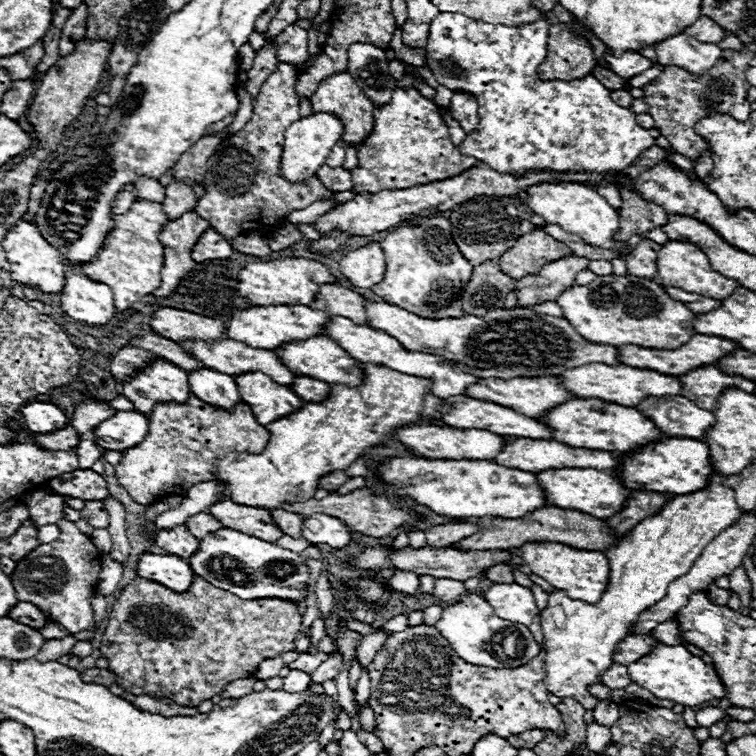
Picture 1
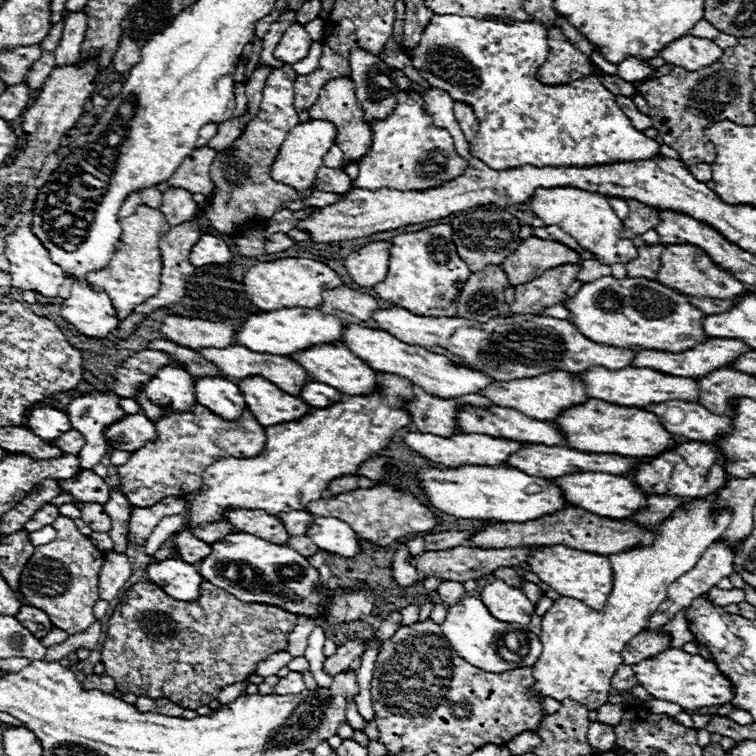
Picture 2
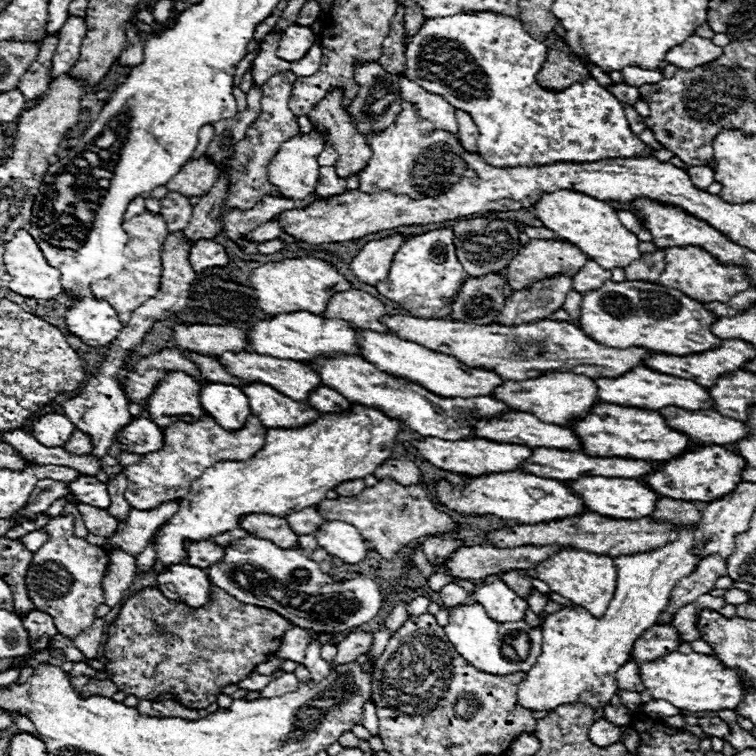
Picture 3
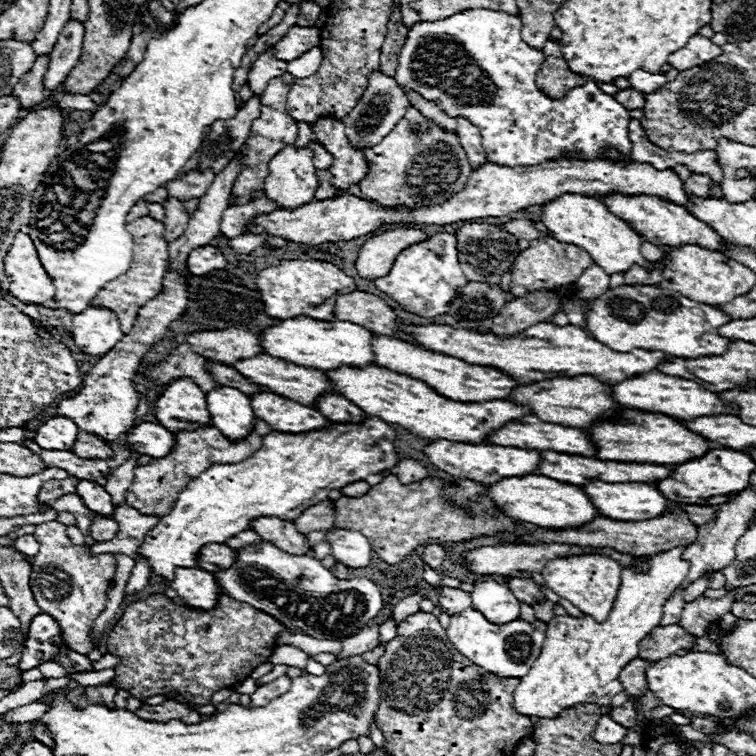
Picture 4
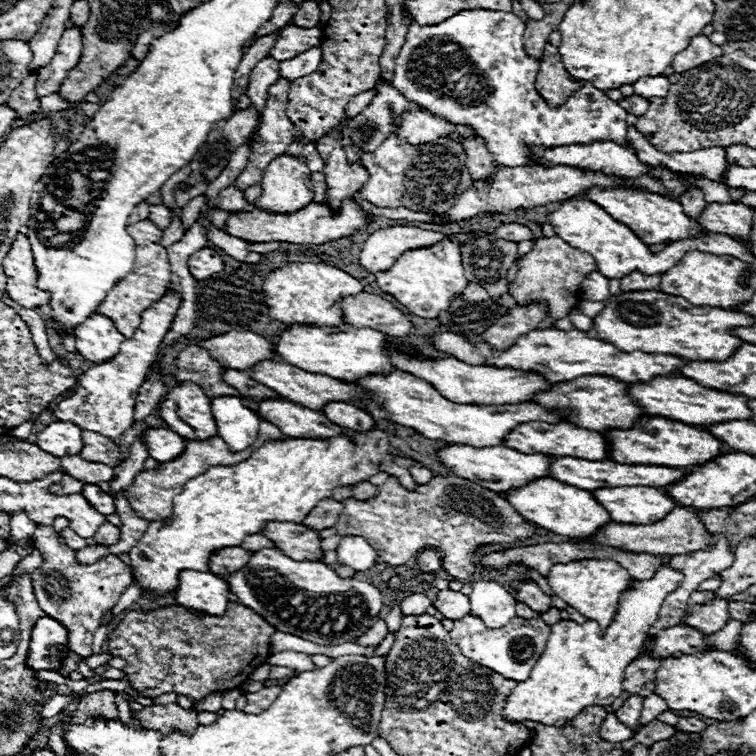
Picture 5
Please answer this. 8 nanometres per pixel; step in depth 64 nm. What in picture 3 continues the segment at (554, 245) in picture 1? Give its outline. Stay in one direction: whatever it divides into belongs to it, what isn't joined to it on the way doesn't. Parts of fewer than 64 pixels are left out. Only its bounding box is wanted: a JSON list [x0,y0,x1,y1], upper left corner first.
[506,240,588,290]

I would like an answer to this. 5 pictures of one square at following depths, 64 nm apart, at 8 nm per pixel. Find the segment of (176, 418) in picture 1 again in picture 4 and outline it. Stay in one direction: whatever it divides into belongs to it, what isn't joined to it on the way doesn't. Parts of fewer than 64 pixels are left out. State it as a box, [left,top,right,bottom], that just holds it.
[126,418,272,516]

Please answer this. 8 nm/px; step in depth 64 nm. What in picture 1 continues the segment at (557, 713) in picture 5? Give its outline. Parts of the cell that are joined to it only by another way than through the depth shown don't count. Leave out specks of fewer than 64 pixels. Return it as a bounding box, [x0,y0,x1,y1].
[540,472,742,710]

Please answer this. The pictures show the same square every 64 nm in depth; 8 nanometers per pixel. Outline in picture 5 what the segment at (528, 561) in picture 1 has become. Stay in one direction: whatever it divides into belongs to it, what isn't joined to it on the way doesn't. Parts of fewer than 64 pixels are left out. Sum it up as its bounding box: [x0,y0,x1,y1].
[546,558,632,630]

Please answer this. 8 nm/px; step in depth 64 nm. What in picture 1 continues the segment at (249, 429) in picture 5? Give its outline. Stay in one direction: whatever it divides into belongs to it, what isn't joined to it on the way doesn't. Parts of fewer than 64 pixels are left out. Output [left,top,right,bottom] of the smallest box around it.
[188,368,240,410]

